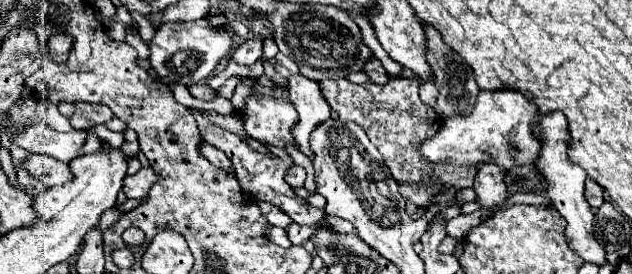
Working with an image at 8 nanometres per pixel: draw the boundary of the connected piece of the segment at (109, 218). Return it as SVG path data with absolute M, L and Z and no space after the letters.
M113 207L113 209L107 211L107 213L103 213L103 219L99 221L99 229L105 231L105 229L111 227L111 225L113 225L113 223L123 215L123 213L125 213L125 211L123 211L123 209L117 209L117 207Z

